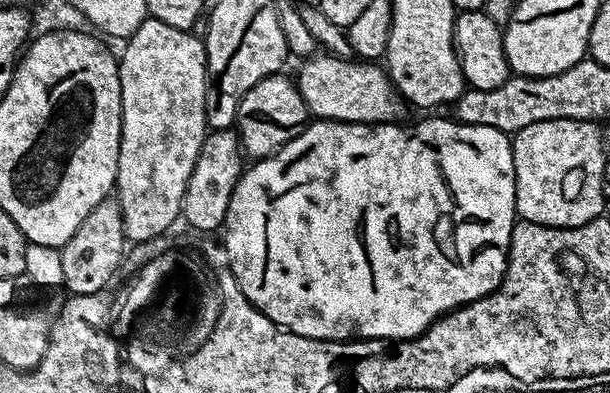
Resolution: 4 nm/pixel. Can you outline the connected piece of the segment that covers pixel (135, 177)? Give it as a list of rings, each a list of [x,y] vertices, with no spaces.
[[[146,17],[132,32],[130,38],[125,39],[126,46],[120,53],[118,63],[118,75],[120,76],[120,88],[122,89],[122,139],[120,140],[120,156],[118,157],[118,181],[116,183],[116,197],[122,209],[122,220],[126,241],[130,244],[147,242],[153,238],[161,238],[167,233],[166,229],[175,221],[179,221],[182,212],[182,197],[188,184],[188,176],[192,176],[192,168],[196,164],[196,156],[200,156],[200,144],[206,139],[208,127],[206,124],[206,44],[203,39],[197,38],[188,30],[172,28],[172,24],[164,24],[155,18]]]

